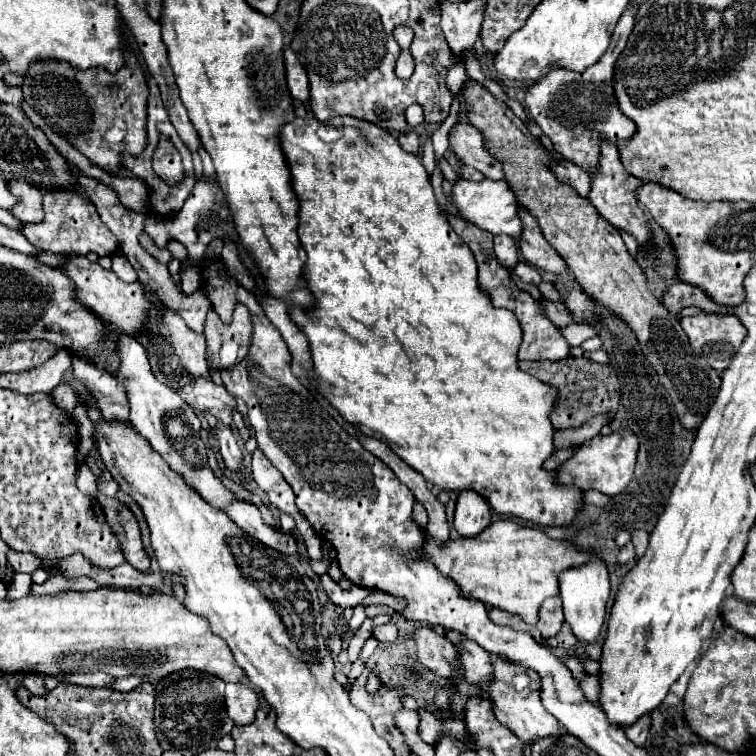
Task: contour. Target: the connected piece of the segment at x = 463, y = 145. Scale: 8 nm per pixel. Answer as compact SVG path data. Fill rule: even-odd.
M454 124L448 140L456 158L462 160L466 166L476 168L490 180L502 180L504 172L500 162L496 162L496 158L492 158L492 154L484 150L484 138L480 138L480 132L472 124Z

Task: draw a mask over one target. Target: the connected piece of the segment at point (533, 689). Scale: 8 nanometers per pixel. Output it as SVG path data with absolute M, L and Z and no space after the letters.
M492 654L492 668L494 668L492 680L488 680L486 686L482 686L482 690L492 700L494 714L504 726L508 726L524 744L530 744L536 738L544 738L548 734L562 732L558 720L540 702L540 676L532 668L506 662L494 654Z

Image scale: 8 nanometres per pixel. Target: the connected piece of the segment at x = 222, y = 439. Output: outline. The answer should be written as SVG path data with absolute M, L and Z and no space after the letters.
M218 424L218 444L220 444L220 456L226 464L228 470L232 472L240 472L240 466L242 466L242 448L238 446L238 440L234 438L232 430L224 424Z

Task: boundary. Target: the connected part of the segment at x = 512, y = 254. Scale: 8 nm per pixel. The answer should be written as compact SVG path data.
M496 236L494 238L494 256L496 260L506 266L512 268L518 262L518 248L512 236Z

